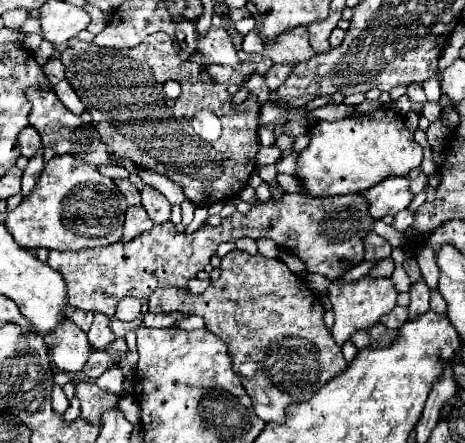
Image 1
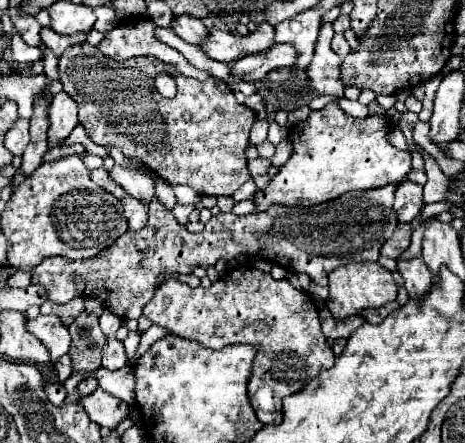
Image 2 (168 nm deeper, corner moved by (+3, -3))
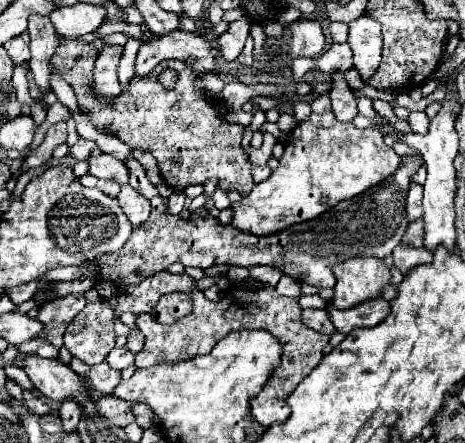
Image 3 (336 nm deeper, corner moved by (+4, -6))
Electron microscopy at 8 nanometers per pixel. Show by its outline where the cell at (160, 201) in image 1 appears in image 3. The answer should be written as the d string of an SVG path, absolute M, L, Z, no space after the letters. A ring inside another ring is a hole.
M102 153L100 157L88 157L86 163L88 163L88 173L98 177L98 179L110 179L110 181L116 181L120 185L128 183L126 165L112 155Z

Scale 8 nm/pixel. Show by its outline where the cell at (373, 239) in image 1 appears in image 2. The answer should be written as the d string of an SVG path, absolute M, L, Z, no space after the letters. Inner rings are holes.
M403 224L397 228L397 232L393 232L393 236L383 244L381 248L381 256L387 256L387 258L393 258L397 260L399 254L409 248L409 242L411 242L411 226L409 224Z

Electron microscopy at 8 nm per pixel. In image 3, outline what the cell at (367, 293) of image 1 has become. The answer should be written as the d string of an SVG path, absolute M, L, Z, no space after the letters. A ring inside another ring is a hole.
M352 257L332 267L332 271L336 277L332 305L338 309L376 299L382 287L390 283L390 267L376 257Z

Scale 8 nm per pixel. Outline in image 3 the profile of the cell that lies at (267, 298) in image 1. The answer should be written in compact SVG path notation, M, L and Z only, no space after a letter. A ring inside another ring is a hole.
M268 285L256 291L244 291L238 287L230 289L218 303L208 301L204 293L194 291L192 301L194 301L194 311L184 319L176 321L174 325L162 325L154 321L152 315L148 313L138 315L138 329L144 333L146 345L136 355L136 367L152 367L154 363L176 363L176 361L192 359L196 355L204 355L212 351L212 345L222 337L226 337L230 331L266 329L280 339L284 353L282 353L282 365L274 371L274 375L264 385L264 389L250 401L252 417L264 427L286 421L290 415L290 407L286 405L286 399L324 357L322 349L328 345L328 335L318 333L300 321L302 307L298 305L298 299L282 297L276 293L274 287Z

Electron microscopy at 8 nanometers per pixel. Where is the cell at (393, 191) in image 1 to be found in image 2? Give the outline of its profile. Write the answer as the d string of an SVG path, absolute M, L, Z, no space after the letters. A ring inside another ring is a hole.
M403 180L397 184L393 210L397 212L399 222L411 222L423 208L423 186Z

